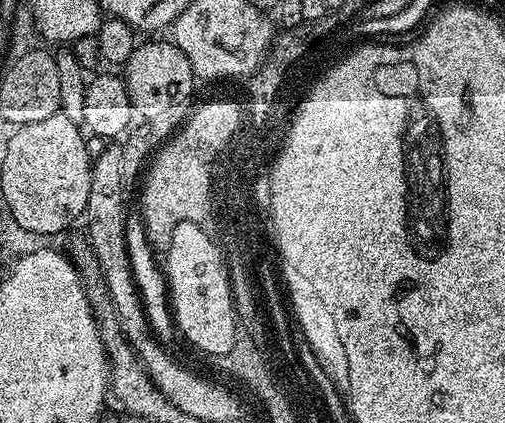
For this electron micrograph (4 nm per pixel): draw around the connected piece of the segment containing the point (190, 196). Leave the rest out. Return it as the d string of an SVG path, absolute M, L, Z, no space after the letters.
M210 99L185 116L185 122L162 143L148 163L150 172L142 187L140 218L150 248L165 253L172 245L176 225L191 223L207 229L215 226L212 180L220 156L231 146L231 139L244 122L244 111L230 99Z

